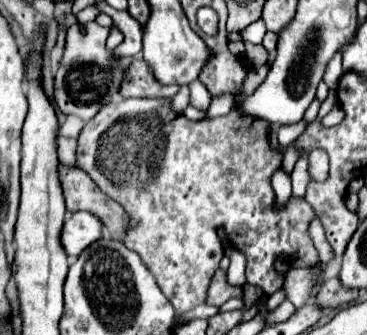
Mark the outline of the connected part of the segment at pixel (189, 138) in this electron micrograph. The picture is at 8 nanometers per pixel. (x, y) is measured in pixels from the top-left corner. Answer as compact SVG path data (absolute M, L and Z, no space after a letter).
M264 64L260 68L250 68L248 82L244 82L242 94L236 96L234 110L226 116L194 122L174 112L170 98L132 100L117 94L102 106L102 110L98 110L78 138L78 166L90 174L90 178L108 198L122 204L128 212L130 228L124 244L138 252L142 262L156 276L162 292L176 310L176 316L182 316L184 312L206 302L212 272L216 272L218 262L224 256L224 246L217 233L221 226L226 230L230 244L248 256L248 282L262 288L268 296L280 290L284 284L284 276L274 270L276 256L286 256L292 266L306 268L316 264L316 248L308 236L308 224L316 214L305 198L296 197L288 201L284 210L274 210L274 190L270 178L276 166L276 148L272 148L268 138L272 124L250 116L240 108L240 102L248 98L260 86L260 82L264 82L268 68L270 66Z

